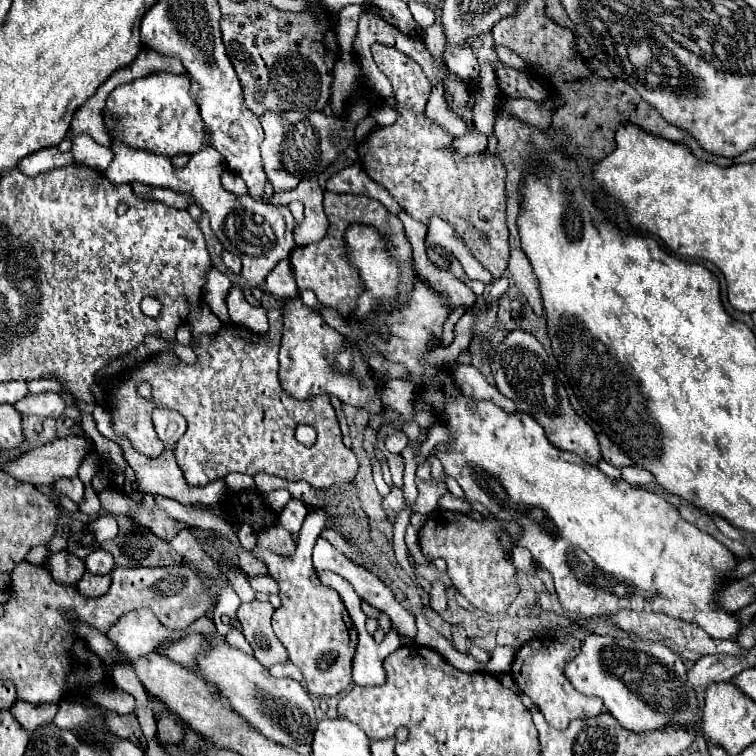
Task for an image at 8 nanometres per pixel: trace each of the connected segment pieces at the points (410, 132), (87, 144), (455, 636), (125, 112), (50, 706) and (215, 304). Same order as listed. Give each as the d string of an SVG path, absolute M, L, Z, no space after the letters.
M374 43L372 45L372 55L378 65L378 69L390 79L392 89L394 89L394 99L396 99L396 111L398 119L390 127L380 127L376 129L368 139L358 143L356 151L362 161L362 167L366 169L368 177L386 187L386 191L398 201L398 205L416 221L428 225L432 215L438 215L444 219L448 225L456 229L456 235L470 247L470 253L490 271L494 279L499 279L508 265L508 227L506 227L506 193L504 193L504 165L500 157L490 153L488 149L478 153L478 155L468 155L468 157L458 157L452 149L454 137L430 121L424 115L426 101L430 97L432 85L428 77L424 75L422 67L412 59L406 57L402 51Z
M72 135L74 139L74 145L72 145L72 155L74 155L74 161L76 163L82 163L82 165L88 165L96 171L104 171L110 161L114 159L114 151L112 147L104 147L104 145L98 145L92 137L88 135Z
M452 625L452 641L454 641L454 647L458 651L466 651L468 649L468 637L466 637L466 631L462 625Z
M160 71L116 87L104 105L104 125L112 139L122 141L132 149L144 149L164 157L194 155L202 151L206 143L206 125L190 95L188 73Z
M18 699L16 705L10 707L14 719L26 729L26 731L34 731L36 727L48 723L54 719L56 711L58 711L58 705L54 703L42 703L42 705L34 705L34 703L28 703L28 701L22 701Z
M214 267L208 269L206 283L202 287L202 299L210 305L210 309L218 315L218 319L223 324L231 323L228 307L226 307L226 295L228 295L230 287L232 287L232 283L224 273L220 273Z

